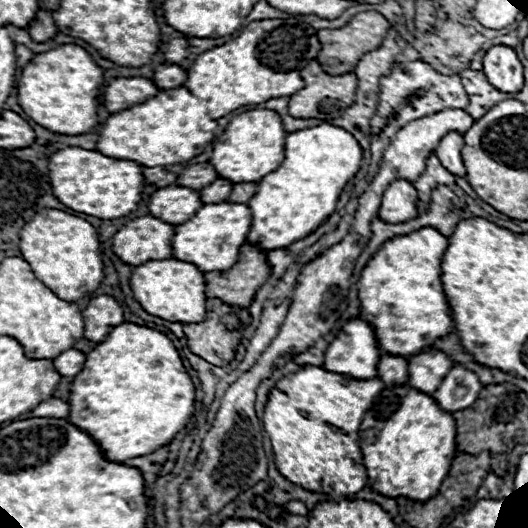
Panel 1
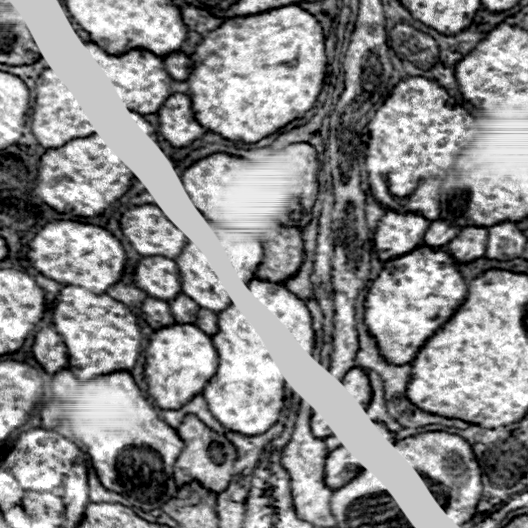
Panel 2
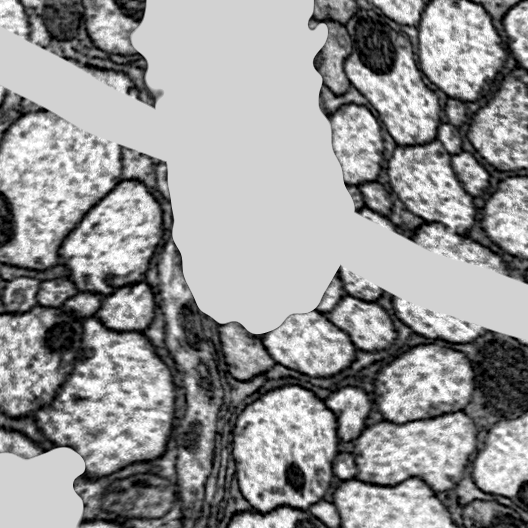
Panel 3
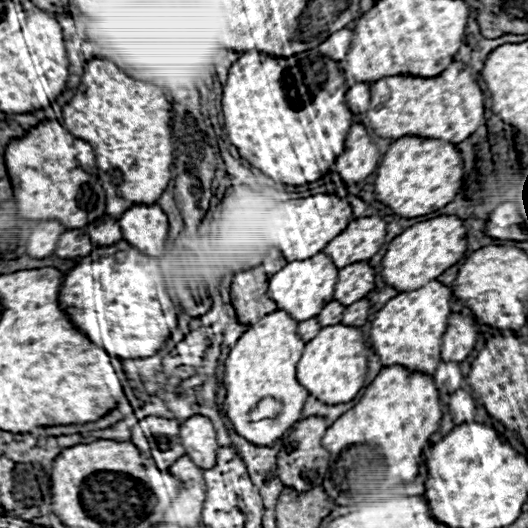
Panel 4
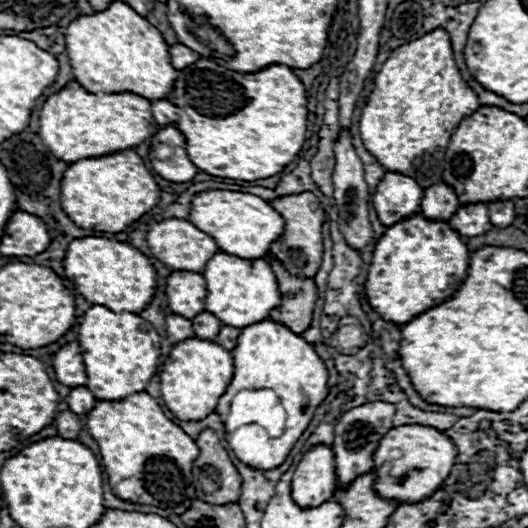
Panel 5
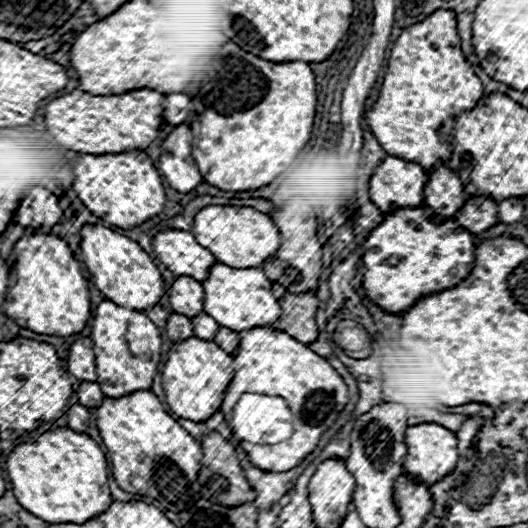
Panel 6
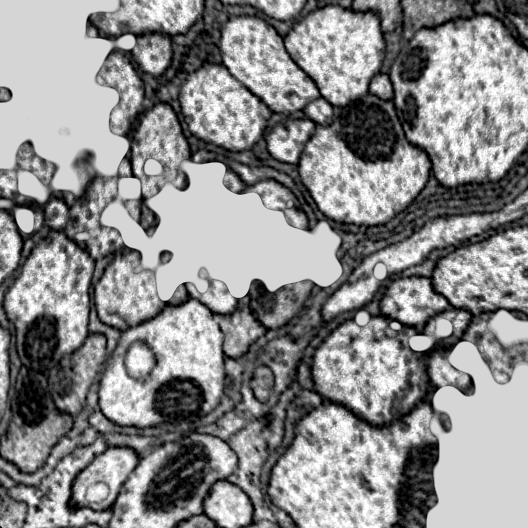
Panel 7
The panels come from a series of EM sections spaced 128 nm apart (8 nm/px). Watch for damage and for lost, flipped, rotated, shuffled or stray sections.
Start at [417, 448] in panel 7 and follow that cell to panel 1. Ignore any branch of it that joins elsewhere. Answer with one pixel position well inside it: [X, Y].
[514, 289]

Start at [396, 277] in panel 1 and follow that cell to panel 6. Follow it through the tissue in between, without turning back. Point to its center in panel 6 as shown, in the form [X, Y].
[419, 254]

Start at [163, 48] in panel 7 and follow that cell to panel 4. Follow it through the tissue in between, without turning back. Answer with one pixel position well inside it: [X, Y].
[504, 225]

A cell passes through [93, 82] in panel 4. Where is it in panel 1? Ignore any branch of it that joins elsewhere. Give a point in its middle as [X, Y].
[319, 452]

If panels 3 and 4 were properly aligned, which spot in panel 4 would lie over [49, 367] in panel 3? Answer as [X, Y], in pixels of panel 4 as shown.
[86, 179]

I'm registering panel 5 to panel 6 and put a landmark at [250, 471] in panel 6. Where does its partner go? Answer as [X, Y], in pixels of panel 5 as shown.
[239, 475]

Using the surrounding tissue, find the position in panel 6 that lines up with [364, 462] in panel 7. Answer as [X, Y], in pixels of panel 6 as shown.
[478, 306]

